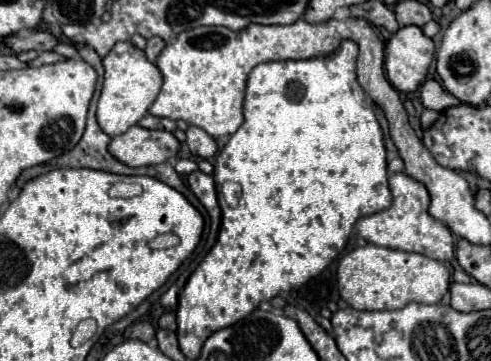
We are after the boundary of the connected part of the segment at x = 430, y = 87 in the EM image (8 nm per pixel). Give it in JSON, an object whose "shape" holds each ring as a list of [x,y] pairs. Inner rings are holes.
{"shape":[[[427,79],[421,85],[421,101],[427,109],[433,109],[433,111],[443,111],[447,107],[459,105],[459,99],[455,99],[451,93],[447,93],[443,89],[443,85],[435,79]]]}

